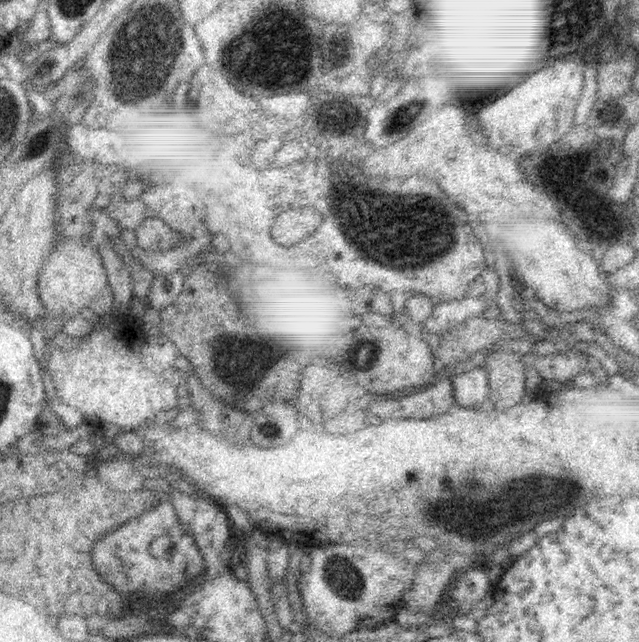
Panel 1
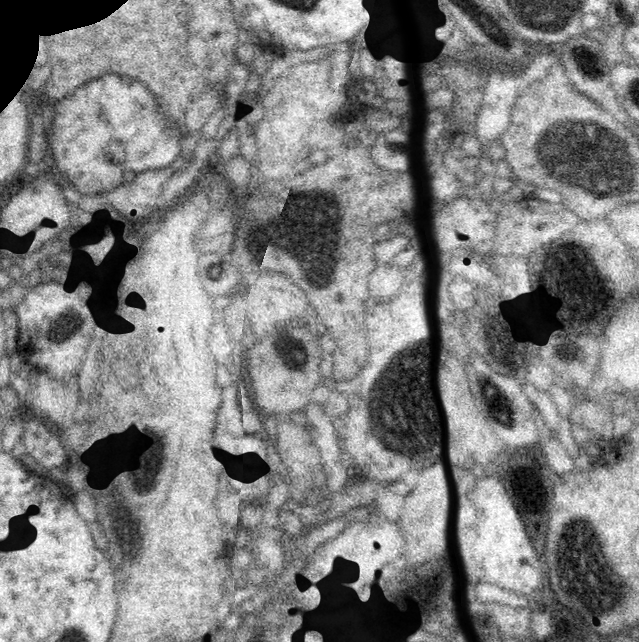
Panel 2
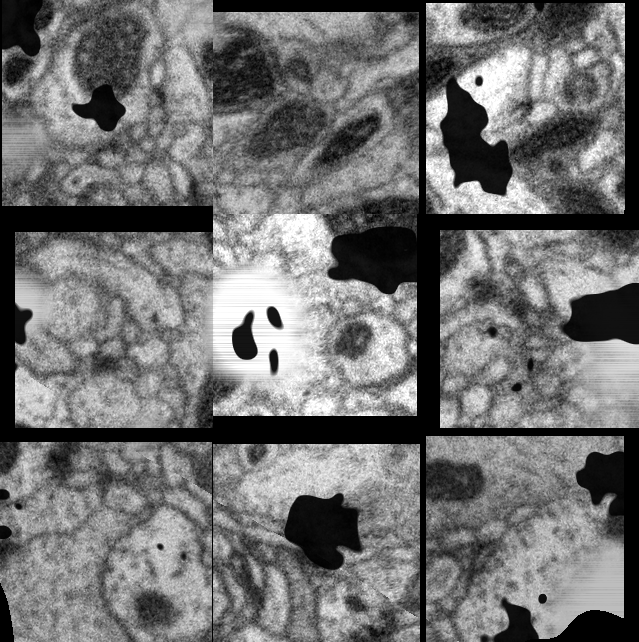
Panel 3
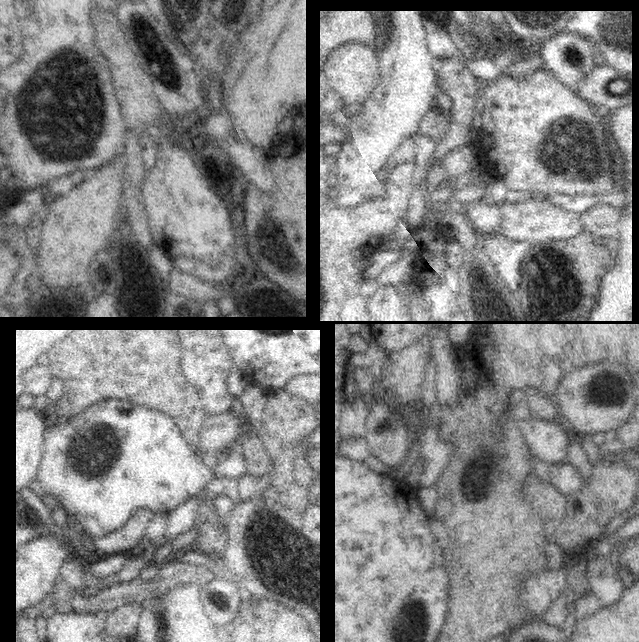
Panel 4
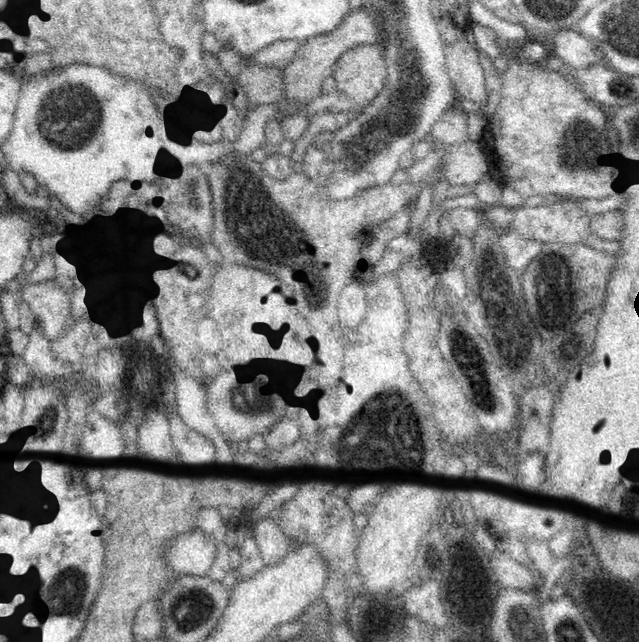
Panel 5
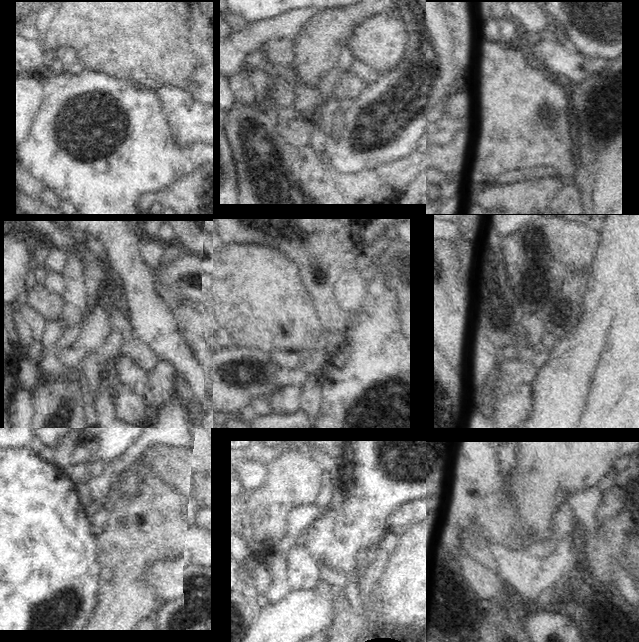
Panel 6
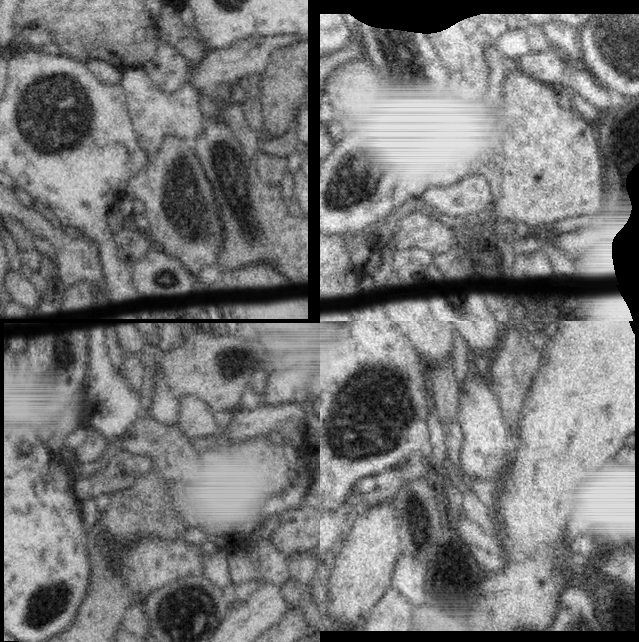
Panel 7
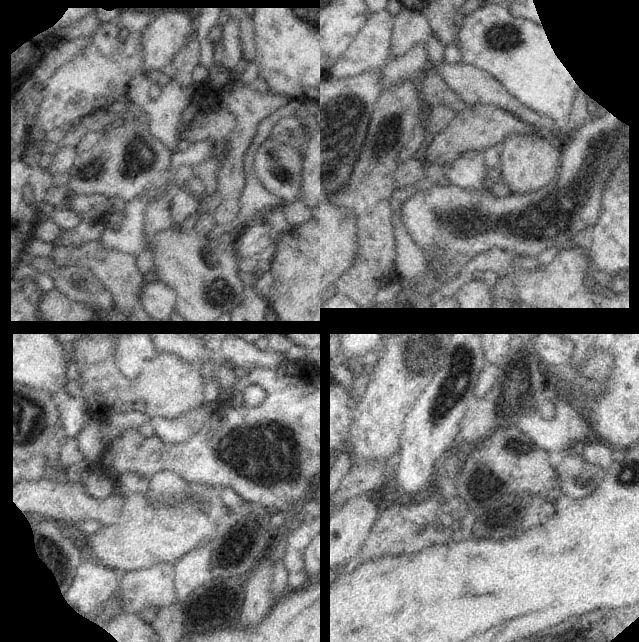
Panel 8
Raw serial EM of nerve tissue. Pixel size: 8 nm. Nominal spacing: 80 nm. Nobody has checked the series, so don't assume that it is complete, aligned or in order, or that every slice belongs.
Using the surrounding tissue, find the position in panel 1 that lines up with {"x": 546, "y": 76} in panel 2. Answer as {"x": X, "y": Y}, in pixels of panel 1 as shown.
{"x": 60, "y": 107}

